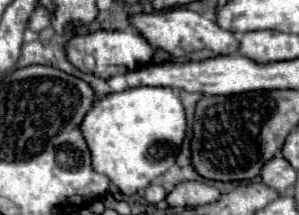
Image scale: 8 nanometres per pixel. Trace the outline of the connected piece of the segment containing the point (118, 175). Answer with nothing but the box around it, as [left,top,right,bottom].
[80,87,186,195]

